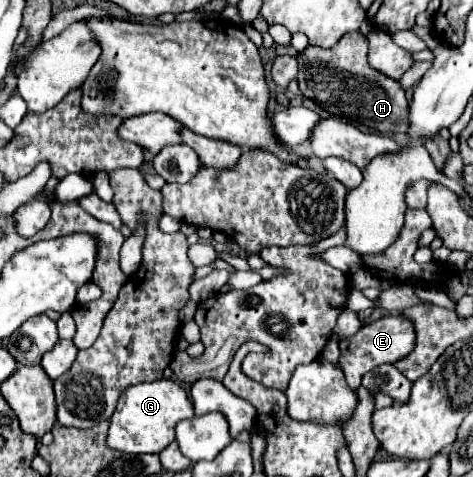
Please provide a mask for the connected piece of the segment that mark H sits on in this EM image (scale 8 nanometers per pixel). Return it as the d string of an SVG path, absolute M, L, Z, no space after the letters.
M359 31L341 37L331 49L309 45L297 55L297 83L301 93L341 121L379 133L407 133L407 99L399 81L369 65L369 41Z

